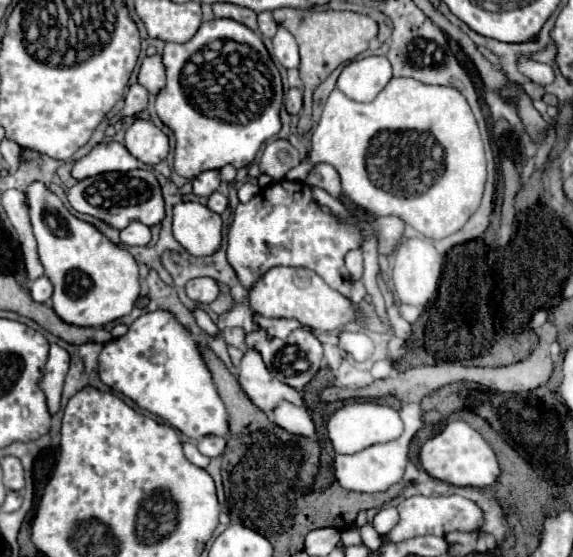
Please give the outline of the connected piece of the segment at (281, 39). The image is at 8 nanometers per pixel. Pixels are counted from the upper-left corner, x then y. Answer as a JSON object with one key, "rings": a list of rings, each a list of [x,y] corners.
{"rings":[[[278,28],[276,36],[272,38],[274,42],[274,56],[278,58],[278,62],[284,68],[298,68],[300,56],[298,56],[298,44],[294,40],[294,36],[286,30],[286,28]]]}

